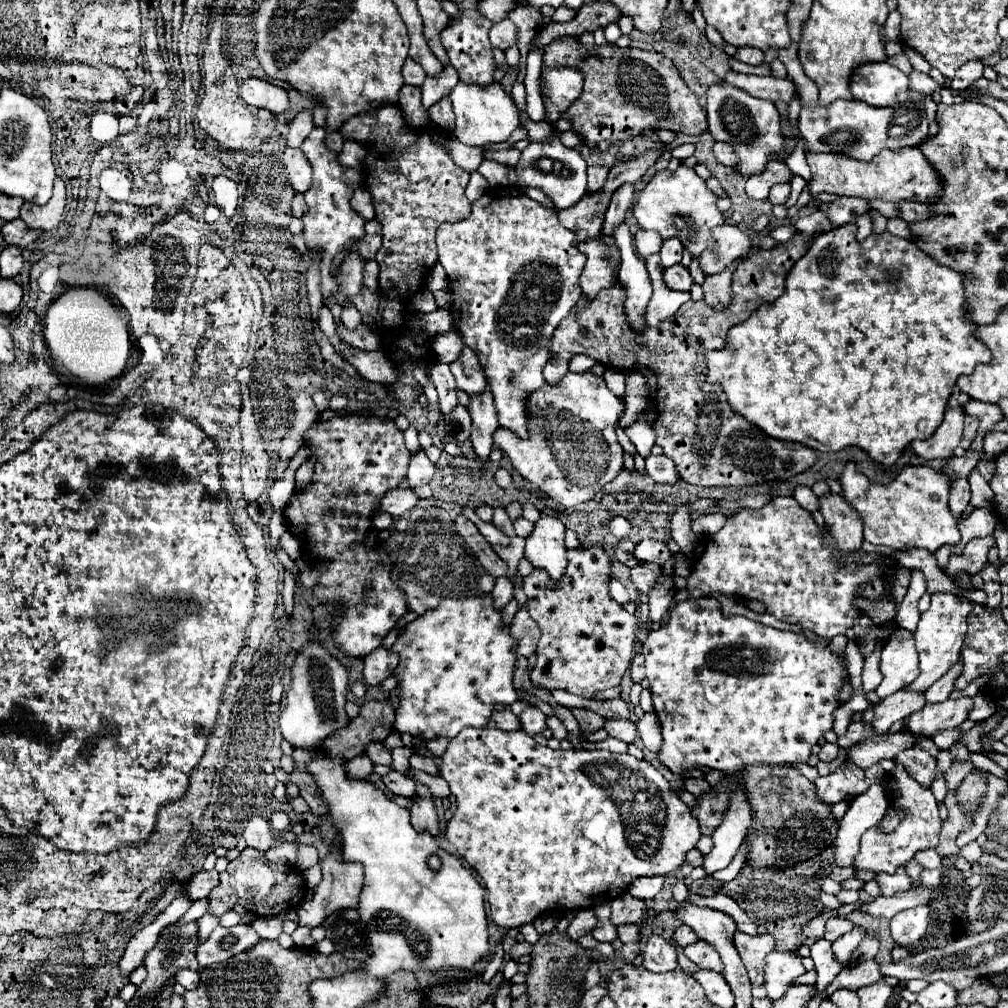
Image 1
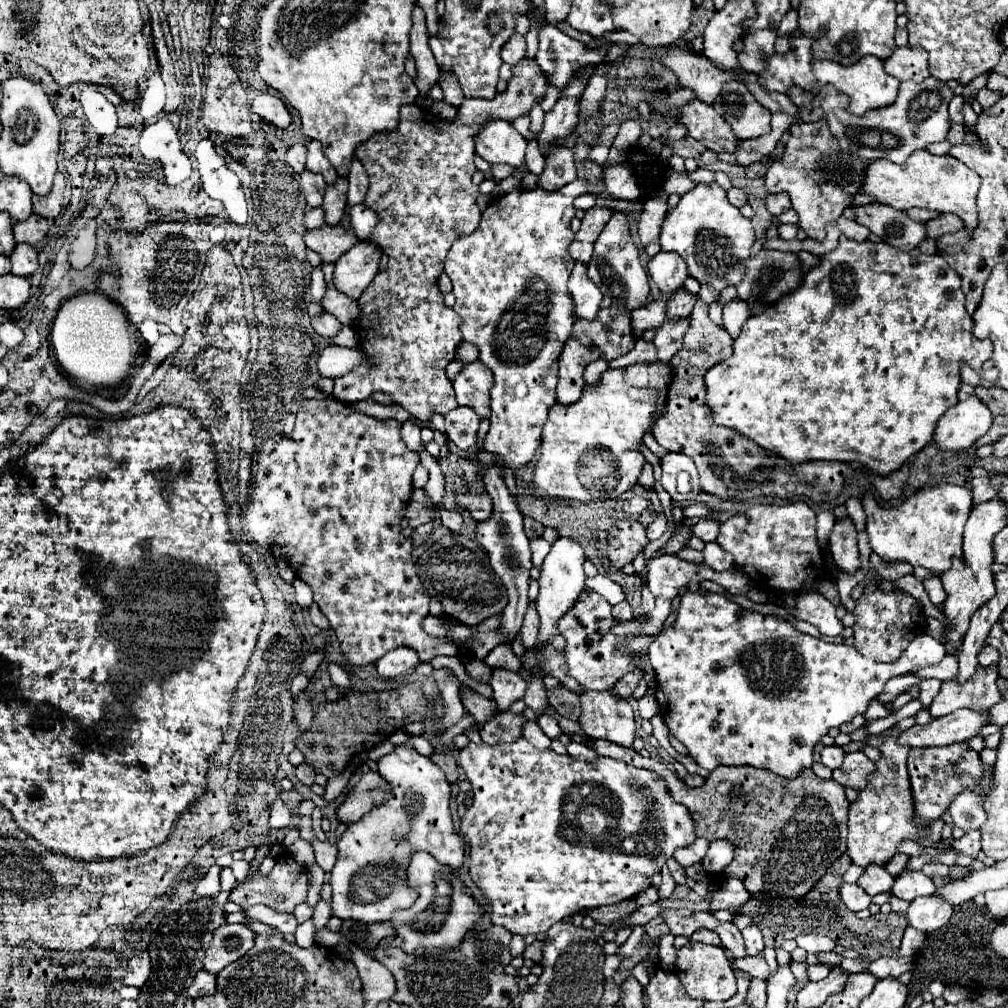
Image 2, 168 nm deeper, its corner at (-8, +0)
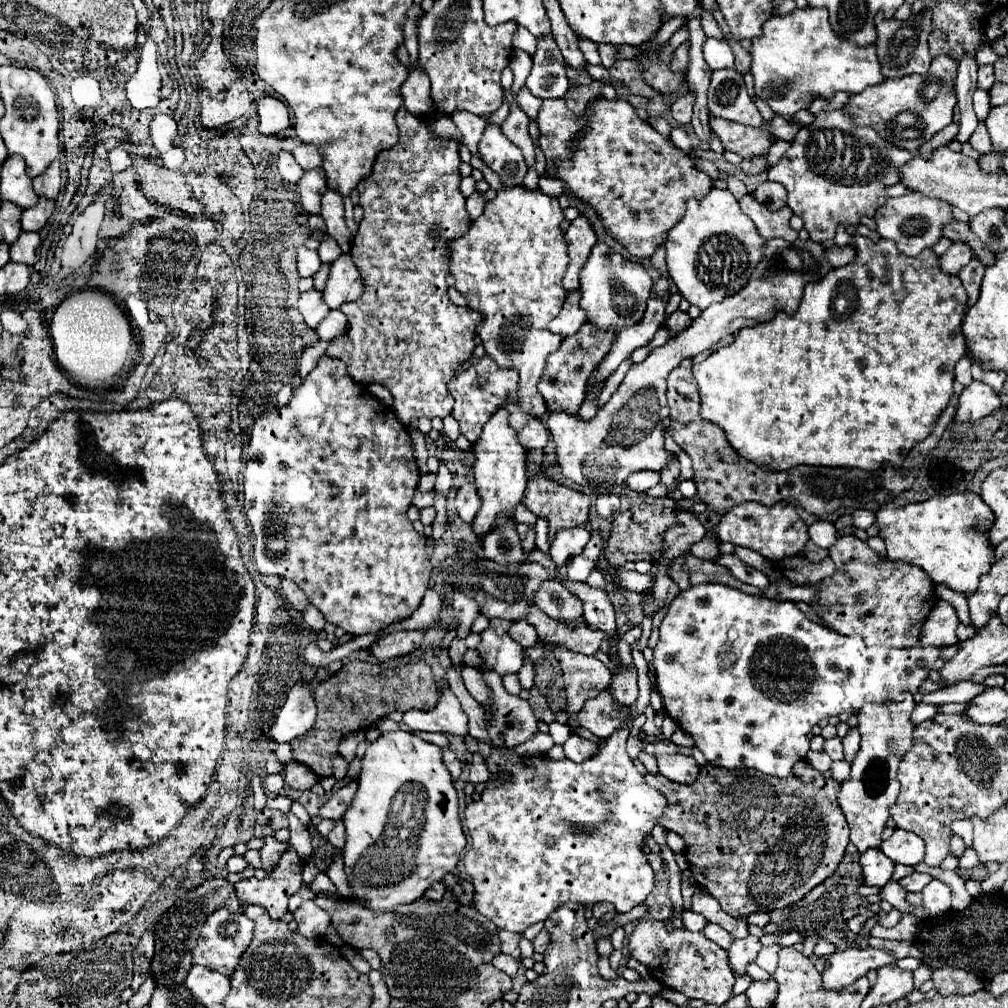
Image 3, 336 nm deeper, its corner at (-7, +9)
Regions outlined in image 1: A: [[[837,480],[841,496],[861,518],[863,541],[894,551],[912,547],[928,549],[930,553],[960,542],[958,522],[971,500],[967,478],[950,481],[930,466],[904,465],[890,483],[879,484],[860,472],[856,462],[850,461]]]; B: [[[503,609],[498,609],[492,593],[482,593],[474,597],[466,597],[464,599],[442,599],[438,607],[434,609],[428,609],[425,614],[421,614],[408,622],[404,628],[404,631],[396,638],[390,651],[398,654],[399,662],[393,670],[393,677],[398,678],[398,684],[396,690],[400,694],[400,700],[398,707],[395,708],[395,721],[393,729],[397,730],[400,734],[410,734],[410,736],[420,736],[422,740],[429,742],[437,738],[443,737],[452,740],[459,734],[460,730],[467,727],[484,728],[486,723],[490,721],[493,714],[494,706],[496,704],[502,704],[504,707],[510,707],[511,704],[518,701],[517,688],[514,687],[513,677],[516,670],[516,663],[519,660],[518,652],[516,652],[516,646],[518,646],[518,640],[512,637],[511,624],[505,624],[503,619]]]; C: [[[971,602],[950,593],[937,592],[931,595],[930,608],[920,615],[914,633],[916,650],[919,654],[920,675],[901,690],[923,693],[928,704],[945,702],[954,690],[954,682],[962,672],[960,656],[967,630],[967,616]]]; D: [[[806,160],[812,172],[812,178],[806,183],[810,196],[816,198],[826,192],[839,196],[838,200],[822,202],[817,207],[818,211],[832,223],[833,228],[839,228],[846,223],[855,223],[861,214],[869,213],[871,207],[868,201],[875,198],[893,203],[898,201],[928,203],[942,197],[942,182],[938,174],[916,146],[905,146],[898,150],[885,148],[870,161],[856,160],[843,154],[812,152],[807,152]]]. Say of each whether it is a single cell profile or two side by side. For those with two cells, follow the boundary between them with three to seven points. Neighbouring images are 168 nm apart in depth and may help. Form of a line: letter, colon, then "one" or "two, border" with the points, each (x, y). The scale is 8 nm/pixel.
A: two, border (951, 481), (947, 505), (949, 510), (958, 519)
B: one
C: two, border (958, 660), (941, 676), (923, 693)
D: two, border (839, 196), (861, 197), (867, 201)

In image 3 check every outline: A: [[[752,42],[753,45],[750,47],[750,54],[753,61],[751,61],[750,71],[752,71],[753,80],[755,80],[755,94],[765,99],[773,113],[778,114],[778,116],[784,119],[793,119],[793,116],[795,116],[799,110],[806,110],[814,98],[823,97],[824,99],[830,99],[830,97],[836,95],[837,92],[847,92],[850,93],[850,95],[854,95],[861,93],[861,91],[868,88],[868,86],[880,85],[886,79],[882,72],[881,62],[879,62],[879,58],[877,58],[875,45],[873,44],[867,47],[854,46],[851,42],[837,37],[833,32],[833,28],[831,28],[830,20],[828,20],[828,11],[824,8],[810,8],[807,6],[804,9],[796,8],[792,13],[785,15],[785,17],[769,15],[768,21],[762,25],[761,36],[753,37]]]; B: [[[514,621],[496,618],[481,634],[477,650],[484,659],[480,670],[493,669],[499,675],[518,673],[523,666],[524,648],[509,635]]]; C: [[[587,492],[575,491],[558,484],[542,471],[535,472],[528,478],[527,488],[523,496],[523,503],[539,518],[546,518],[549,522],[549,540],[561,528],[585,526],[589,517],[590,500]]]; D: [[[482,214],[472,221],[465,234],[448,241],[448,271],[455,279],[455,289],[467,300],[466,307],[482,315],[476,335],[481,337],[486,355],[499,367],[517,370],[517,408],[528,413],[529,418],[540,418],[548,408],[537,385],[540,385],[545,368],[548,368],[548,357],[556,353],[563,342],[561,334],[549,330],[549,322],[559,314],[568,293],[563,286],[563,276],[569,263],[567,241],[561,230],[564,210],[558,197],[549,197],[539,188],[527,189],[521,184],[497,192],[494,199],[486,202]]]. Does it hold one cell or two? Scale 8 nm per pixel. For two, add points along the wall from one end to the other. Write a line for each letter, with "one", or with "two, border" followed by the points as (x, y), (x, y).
A: one
B: one
C: one
D: one

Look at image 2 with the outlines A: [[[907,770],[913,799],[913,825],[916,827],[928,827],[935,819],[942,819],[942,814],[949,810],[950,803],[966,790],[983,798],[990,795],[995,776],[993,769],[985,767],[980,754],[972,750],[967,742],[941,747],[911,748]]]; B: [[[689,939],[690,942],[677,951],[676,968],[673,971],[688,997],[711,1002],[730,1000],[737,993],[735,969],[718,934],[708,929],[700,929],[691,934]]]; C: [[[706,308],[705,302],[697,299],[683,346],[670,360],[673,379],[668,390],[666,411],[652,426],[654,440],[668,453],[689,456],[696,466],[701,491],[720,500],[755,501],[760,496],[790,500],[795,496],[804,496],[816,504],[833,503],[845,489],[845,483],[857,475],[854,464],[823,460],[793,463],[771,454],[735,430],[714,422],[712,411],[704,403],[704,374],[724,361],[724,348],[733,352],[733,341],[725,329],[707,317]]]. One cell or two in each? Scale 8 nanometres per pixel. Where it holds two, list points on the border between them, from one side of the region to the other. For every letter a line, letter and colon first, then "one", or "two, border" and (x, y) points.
A: one
B: two, border (690, 941), (700, 941), (703, 944), (722, 947)
C: one

